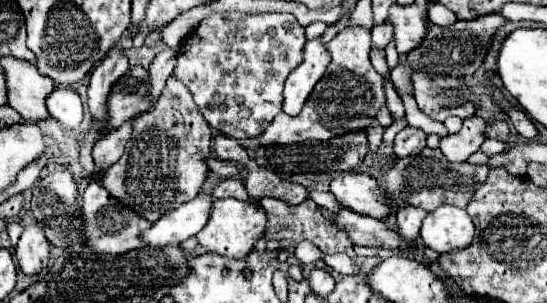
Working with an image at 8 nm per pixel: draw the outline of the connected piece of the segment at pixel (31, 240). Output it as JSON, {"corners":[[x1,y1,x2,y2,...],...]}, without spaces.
{"corners":[[40,224,24,226,24,232,16,246,16,260,18,260,18,268,26,276,34,276,48,266,50,244]]}

